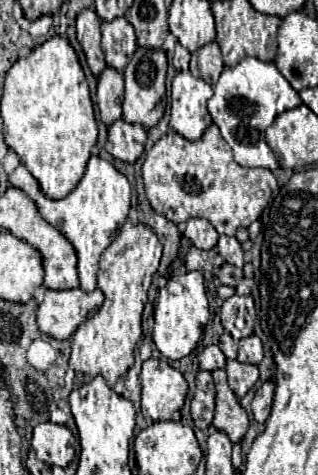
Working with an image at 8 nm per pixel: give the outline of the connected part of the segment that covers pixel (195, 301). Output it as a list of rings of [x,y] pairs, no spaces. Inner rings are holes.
[[[187,272],[183,276],[169,278],[167,286],[159,290],[153,318],[155,318],[153,342],[161,352],[161,356],[169,360],[181,360],[189,356],[191,350],[197,346],[203,328],[209,322],[209,304],[207,304],[201,272]]]

